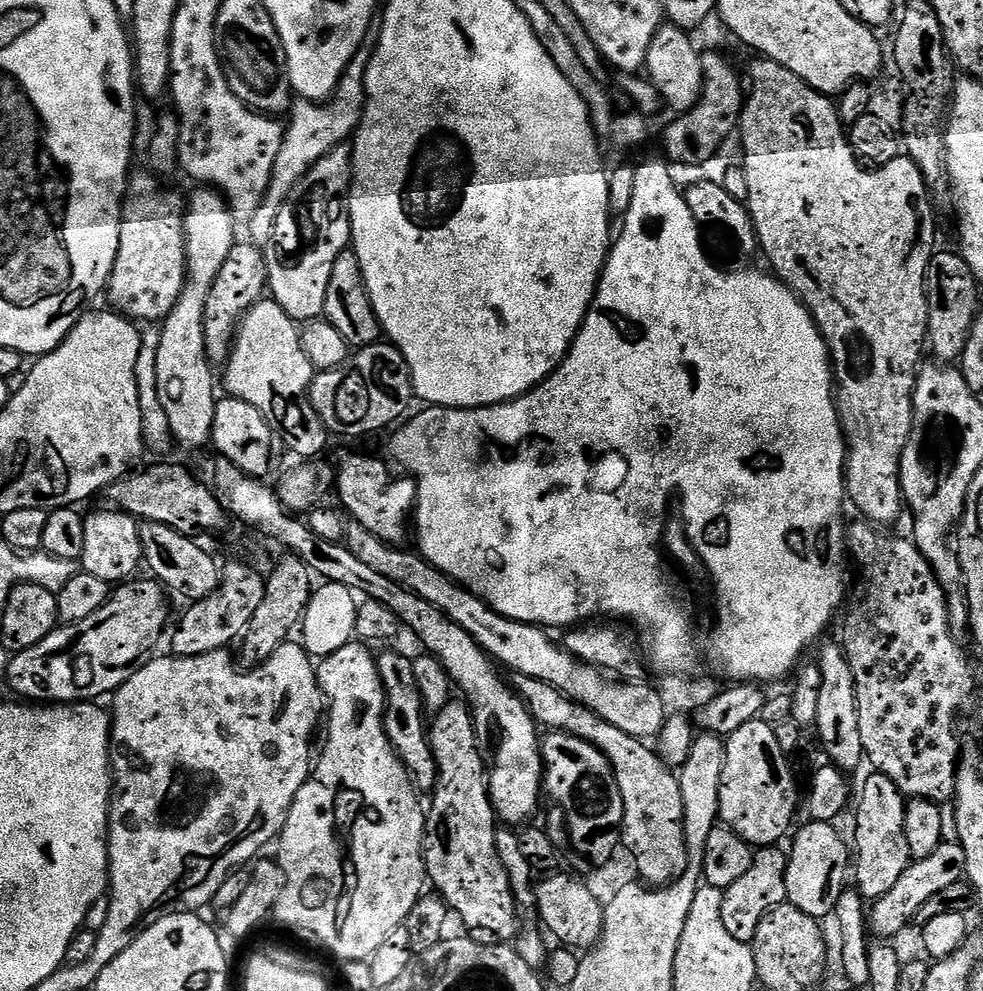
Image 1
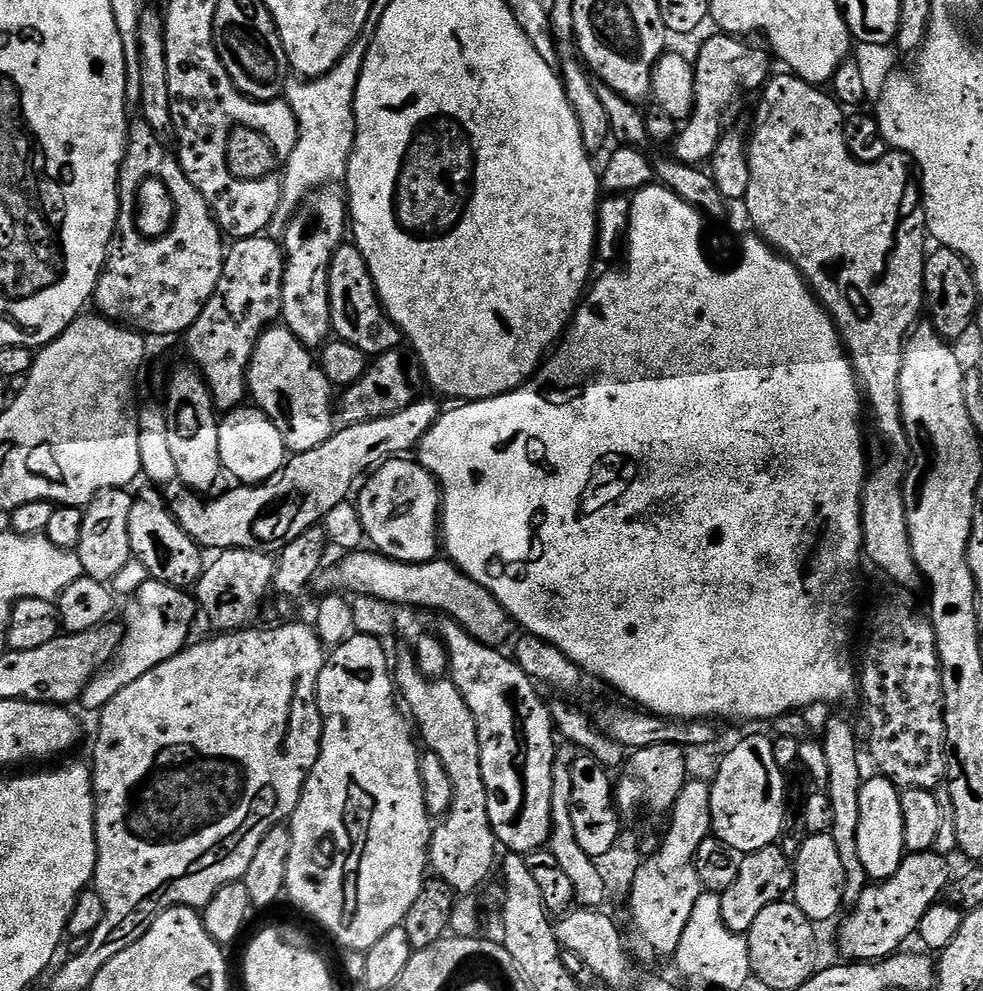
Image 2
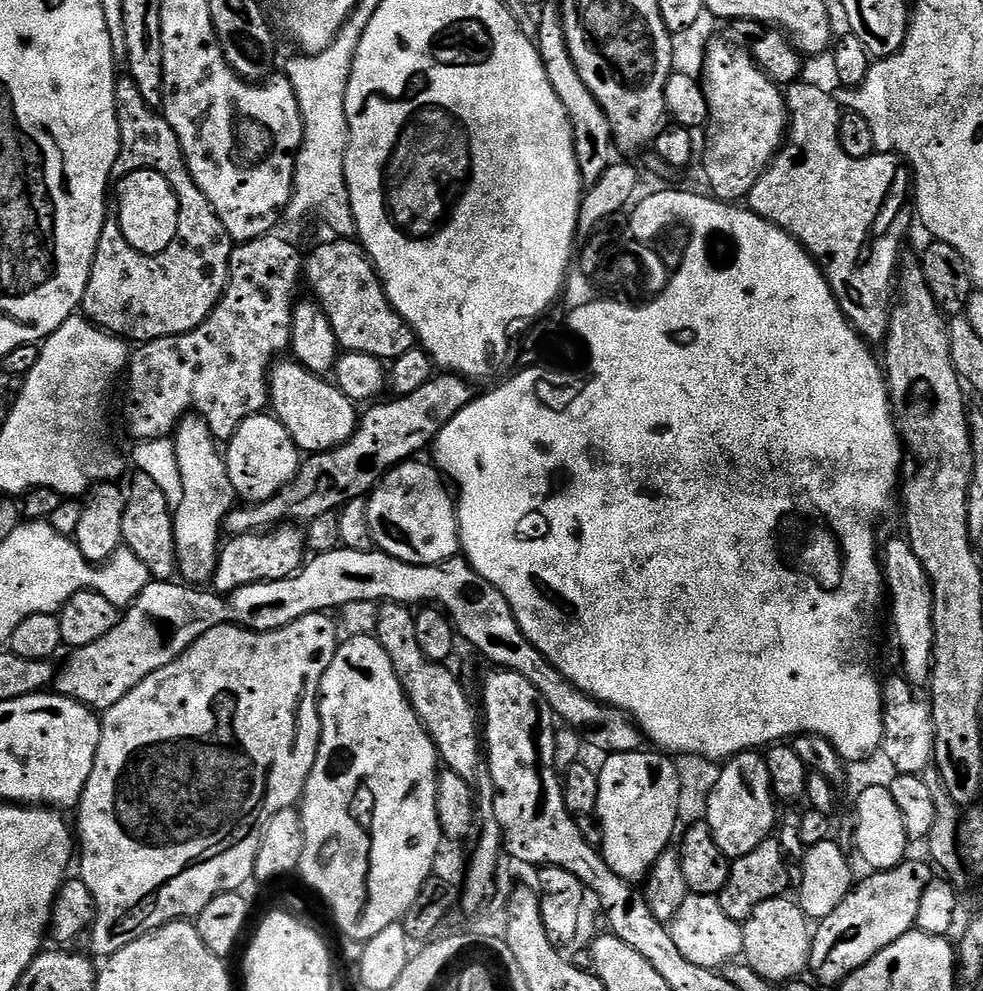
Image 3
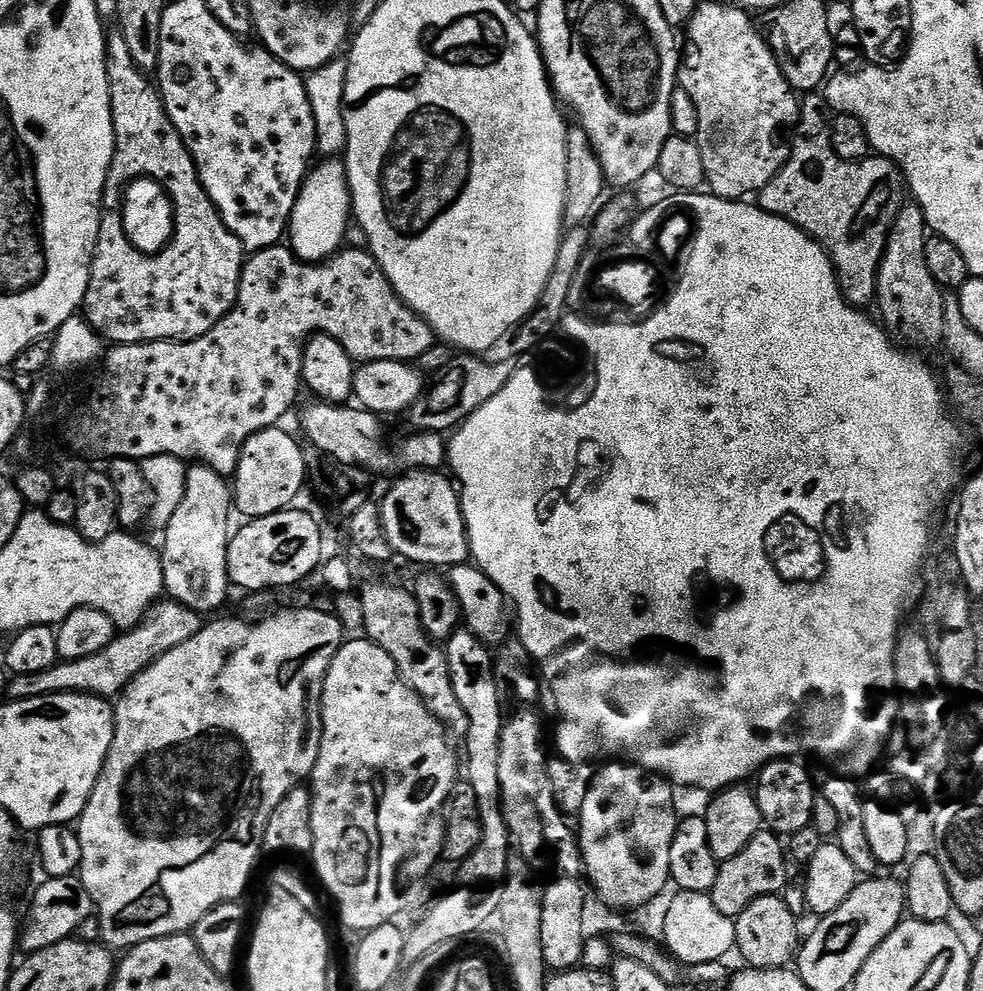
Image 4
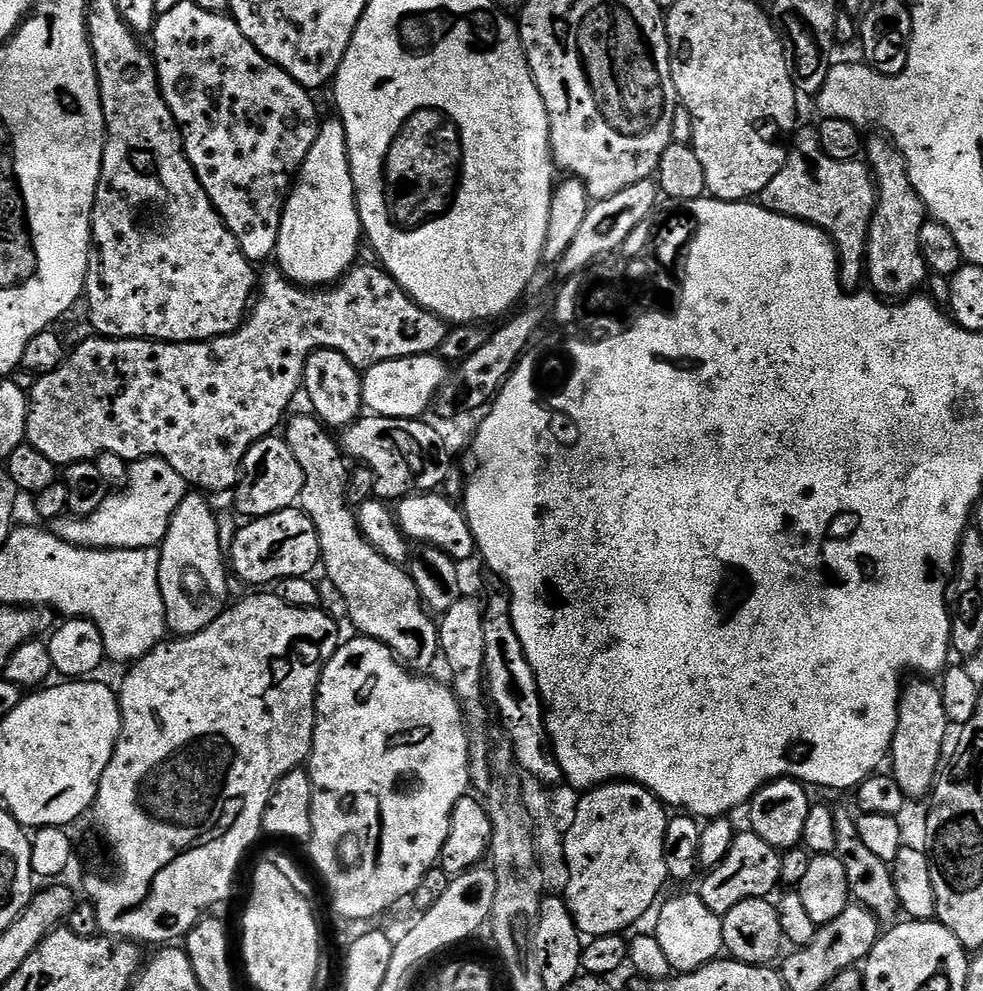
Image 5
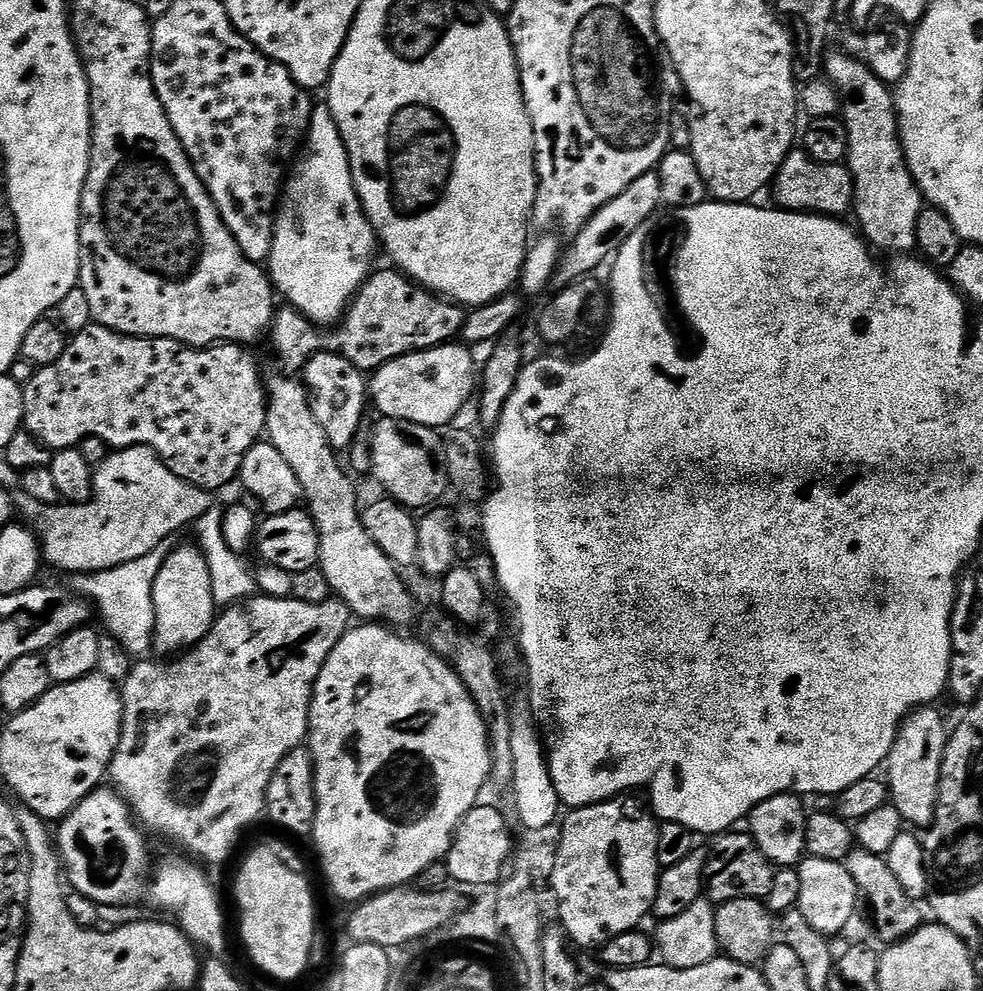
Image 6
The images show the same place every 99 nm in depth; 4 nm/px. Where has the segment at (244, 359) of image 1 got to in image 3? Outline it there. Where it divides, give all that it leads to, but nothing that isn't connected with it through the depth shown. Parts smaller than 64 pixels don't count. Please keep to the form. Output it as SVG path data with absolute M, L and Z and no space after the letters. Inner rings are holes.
M277 363L270 372L270 408L276 419L286 426L290 438L301 453L329 452L356 433L358 408L335 383L328 384L323 375L311 372L301 364Z

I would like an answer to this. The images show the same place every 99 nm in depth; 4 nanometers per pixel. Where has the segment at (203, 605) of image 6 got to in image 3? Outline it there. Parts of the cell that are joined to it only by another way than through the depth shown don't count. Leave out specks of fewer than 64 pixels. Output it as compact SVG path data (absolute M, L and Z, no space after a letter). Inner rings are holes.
M189 414L176 425L174 443L178 470L182 474L182 498L175 501L172 529L176 539L176 567L189 585L200 586L216 575L218 549L221 547L224 517L234 504L228 462L216 453L218 441L210 426L198 414Z

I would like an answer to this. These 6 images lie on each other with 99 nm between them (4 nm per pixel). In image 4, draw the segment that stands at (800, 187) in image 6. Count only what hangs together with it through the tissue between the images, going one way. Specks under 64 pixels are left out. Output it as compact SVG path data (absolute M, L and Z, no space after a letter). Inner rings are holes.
M824 134L804 136L797 144L795 141L791 145L787 162L758 193L759 207L765 212L781 216L783 220L789 220L827 252L836 270L836 285L840 287L844 301L861 310L867 309L867 304L871 305L876 299L876 275L880 269L880 259L905 200L906 181L893 160L886 160L879 154L867 160L843 160L834 154Z

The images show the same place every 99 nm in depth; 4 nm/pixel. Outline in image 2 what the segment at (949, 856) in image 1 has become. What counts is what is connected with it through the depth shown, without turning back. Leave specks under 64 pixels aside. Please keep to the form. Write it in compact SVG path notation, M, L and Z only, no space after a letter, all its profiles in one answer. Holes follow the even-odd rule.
M939 851L913 852L905 855L898 870L888 880L873 883L864 889L864 893L858 898L858 902L851 905L848 917L843 917L844 925L840 928L840 952L845 961L848 962L883 962L889 956L899 953L905 947L908 939L917 935L922 914L931 904L937 903L945 895L950 883L948 876L948 860L939 856Z

